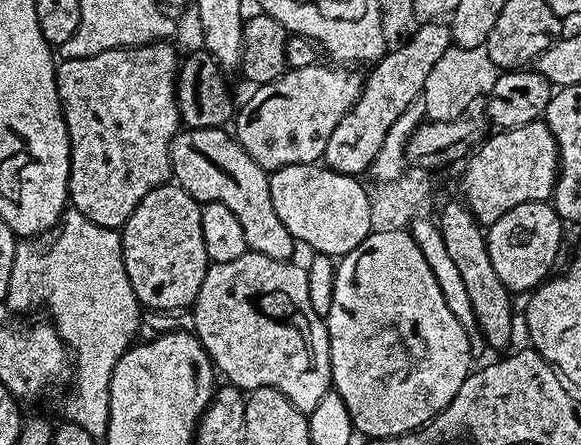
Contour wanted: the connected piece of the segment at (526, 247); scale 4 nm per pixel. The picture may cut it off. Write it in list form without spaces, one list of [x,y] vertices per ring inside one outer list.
[[[538,200],[513,206],[509,214],[497,218],[497,222],[486,229],[489,258],[501,282],[505,282],[505,286],[512,294],[530,293],[552,275],[551,267],[559,256],[563,228],[564,221],[559,219],[554,207],[550,203]]]

